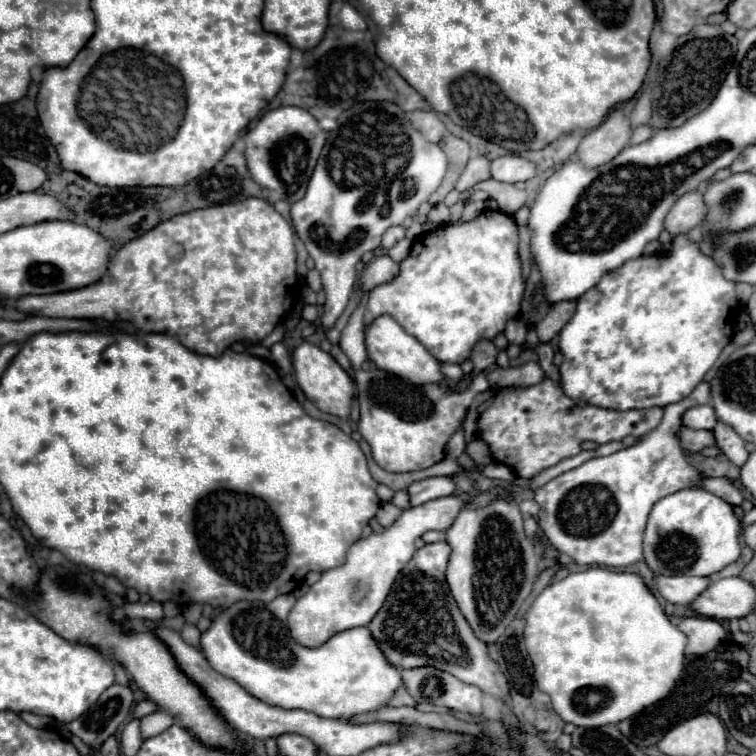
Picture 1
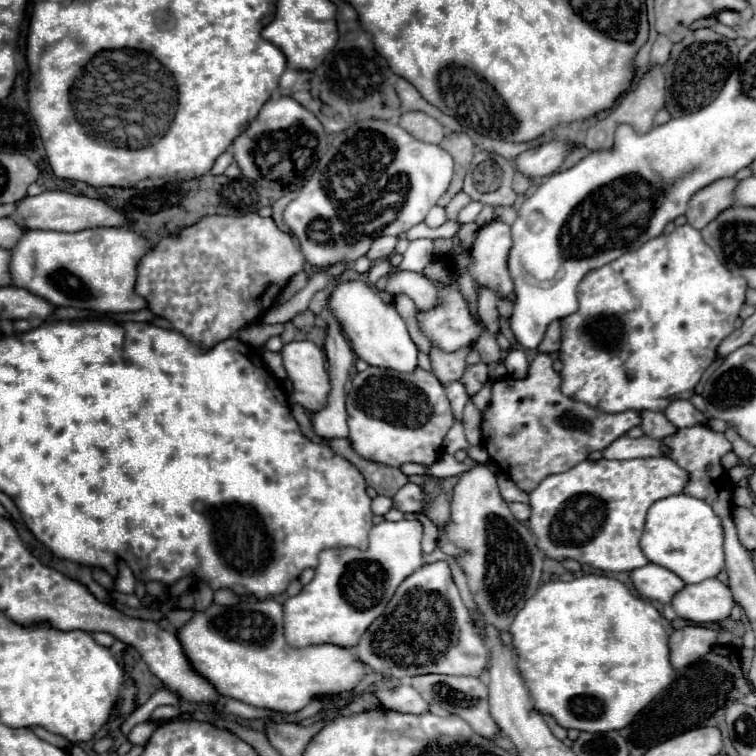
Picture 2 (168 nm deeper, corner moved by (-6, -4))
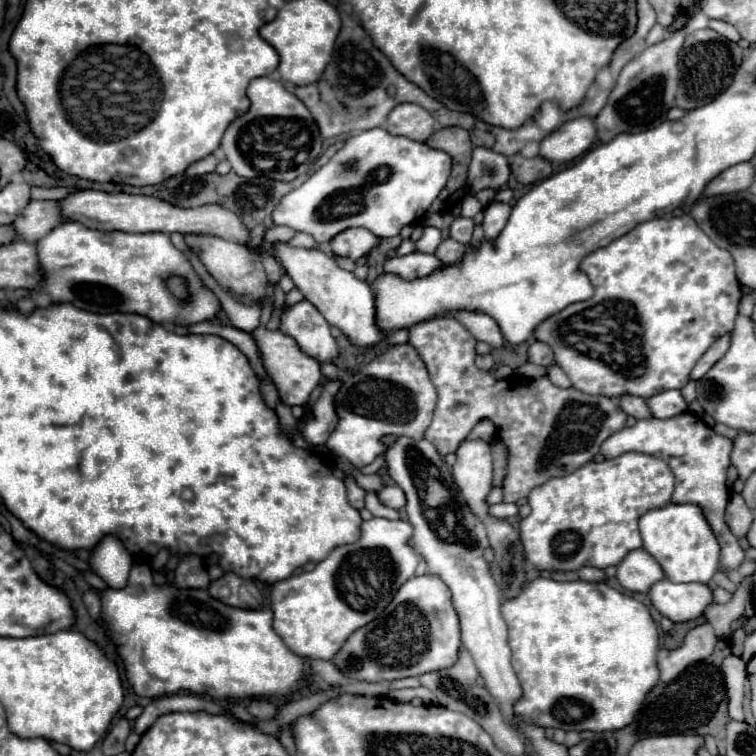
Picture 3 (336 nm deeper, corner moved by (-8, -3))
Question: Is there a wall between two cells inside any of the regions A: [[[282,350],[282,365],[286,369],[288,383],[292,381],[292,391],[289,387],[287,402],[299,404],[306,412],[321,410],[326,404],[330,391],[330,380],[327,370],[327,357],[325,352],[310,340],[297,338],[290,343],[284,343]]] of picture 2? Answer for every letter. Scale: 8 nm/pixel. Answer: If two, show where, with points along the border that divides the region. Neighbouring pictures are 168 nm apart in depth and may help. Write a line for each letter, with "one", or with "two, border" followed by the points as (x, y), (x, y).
A: one

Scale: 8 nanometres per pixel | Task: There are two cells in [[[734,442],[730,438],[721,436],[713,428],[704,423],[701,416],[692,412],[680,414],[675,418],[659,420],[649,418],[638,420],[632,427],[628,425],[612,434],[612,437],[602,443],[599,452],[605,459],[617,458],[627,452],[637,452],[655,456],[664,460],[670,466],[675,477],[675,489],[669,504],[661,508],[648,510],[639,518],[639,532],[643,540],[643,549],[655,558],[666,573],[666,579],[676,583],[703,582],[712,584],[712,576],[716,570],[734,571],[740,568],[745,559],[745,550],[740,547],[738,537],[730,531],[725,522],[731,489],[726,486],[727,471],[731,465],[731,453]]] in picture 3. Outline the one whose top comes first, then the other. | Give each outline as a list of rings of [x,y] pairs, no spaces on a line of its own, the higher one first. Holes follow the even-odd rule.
[[[687,412],[667,420],[654,417],[638,420],[632,427],[627,425],[612,434],[612,437],[602,443],[599,452],[605,459],[617,458],[627,452],[637,452],[667,462],[675,477],[672,503],[695,503],[702,508],[720,544],[721,570],[734,571],[744,562],[745,550],[740,547],[738,537],[734,536],[725,522],[726,507],[732,493],[729,486],[726,486],[726,480],[733,448],[733,440],[717,434],[704,423],[701,416]]]
[[[671,501],[661,508],[648,510],[639,518],[639,532],[643,549],[655,558],[666,573],[666,579],[672,582],[712,584],[712,576],[721,570],[720,544],[702,508],[695,503]]]

